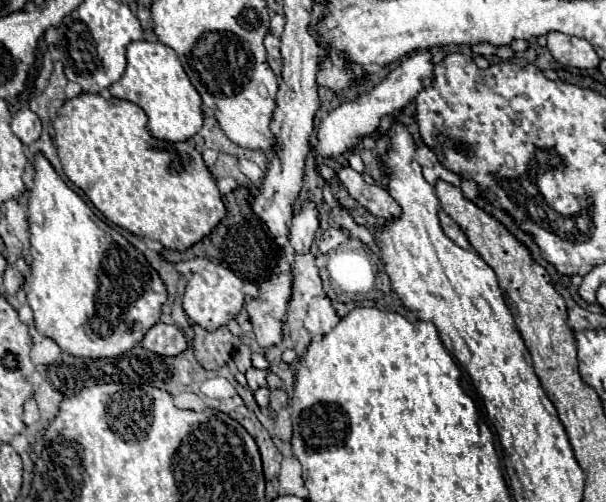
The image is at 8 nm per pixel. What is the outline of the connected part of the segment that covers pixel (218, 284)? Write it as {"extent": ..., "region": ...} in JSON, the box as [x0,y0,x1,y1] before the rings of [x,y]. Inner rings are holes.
{"extent":[183,262,243,330],"region":[[[209,262],[209,272],[193,274],[193,278],[187,282],[185,298],[183,298],[185,314],[191,318],[193,324],[203,326],[205,330],[217,330],[219,326],[225,326],[231,318],[235,318],[243,308],[241,286],[243,286],[243,280],[235,276],[229,268]]]}

